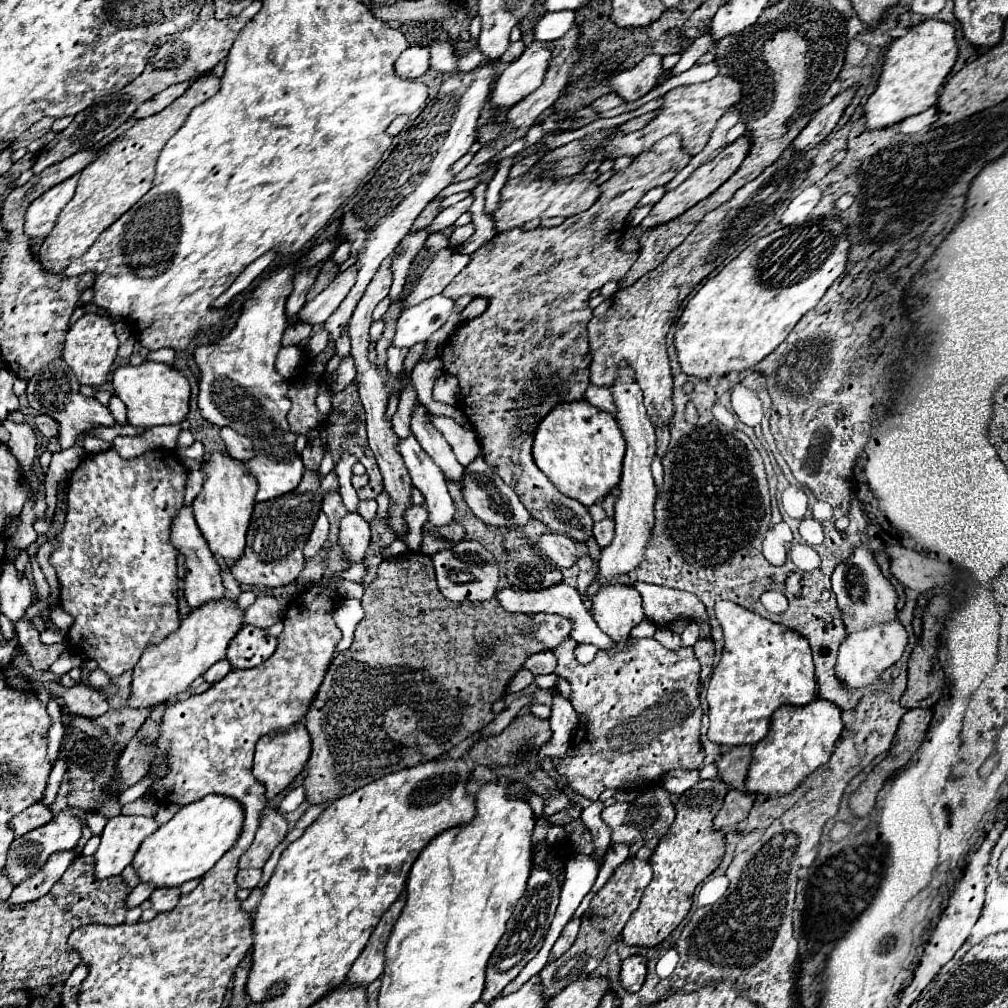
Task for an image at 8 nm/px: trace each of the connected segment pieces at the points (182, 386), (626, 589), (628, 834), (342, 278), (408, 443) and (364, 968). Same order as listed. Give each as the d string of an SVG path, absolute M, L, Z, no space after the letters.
M145 360L139 366L123 364L113 370L113 388L115 394L127 406L127 420L133 426L153 428L161 424L179 424L189 412L189 382L173 366L161 362Z
M601 586L597 594L591 598L591 602L593 620L615 642L627 640L631 628L635 628L643 620L641 596L637 596L637 590L633 586Z
M651 788L643 796L635 798L633 802L617 802L603 810L603 820L613 830L611 834L613 844L619 844L619 842L635 844L637 840L659 842L669 830L669 824L673 822L673 818L675 818L675 808L669 800L669 792L665 792L663 788Z
M353 266L339 272L335 276L335 280L321 294L317 294L311 302L307 302L301 308L301 312L299 312L301 322L311 324L311 326L321 326L343 302L345 294L355 284L355 276L357 276L357 268L353 268Z
M413 434L405 440L401 440L397 444L397 450L401 452L401 456L409 468L409 474L413 478L413 486L419 488L427 500L429 522L435 526L449 524L453 520L455 506L453 506L453 500L447 492L443 472L437 468L437 464L433 464L433 460L425 458L427 454L417 444L417 438Z
M405 892L389 908L389 912L383 914L381 922L377 924L377 928L373 930L373 934L369 938L369 944L365 946L361 956L355 960L355 964L351 966L351 970L345 978L345 986L369 986L373 980L377 980L383 974L383 970L385 970L385 944L389 940L389 934L391 934L395 920L399 918L399 914L403 910L403 904L405 904Z

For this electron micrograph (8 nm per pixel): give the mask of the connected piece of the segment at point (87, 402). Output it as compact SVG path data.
M57 358L53 362L45 364L45 368L41 368L41 372L37 372L37 376L33 376L27 382L27 400L29 400L29 406L37 414L47 414L61 424L59 444L63 450L71 448L81 434L85 434L93 428L99 428L99 426L113 426L115 424L107 406L103 406L99 400L87 398L79 392L79 382L63 358Z

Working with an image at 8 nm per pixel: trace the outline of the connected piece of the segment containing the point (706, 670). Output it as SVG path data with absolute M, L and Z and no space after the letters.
M703 636L695 642L693 646L699 662L701 662L701 682L707 680L707 676L711 674L711 668L713 668L713 656L715 656L715 646L713 646L713 640L709 636Z

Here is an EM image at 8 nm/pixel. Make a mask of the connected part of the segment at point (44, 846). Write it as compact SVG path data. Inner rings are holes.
M69 810L59 812L57 816L53 816L53 820L49 820L49 824L27 832L21 838L15 838L11 844L11 852L9 852L9 860L7 860L7 876L19 884L21 880L25 880L27 876L35 874L53 852L61 852L61 850L71 850L77 846L79 838L81 838L81 828L83 828L83 820L77 818L75 814L71 814Z

